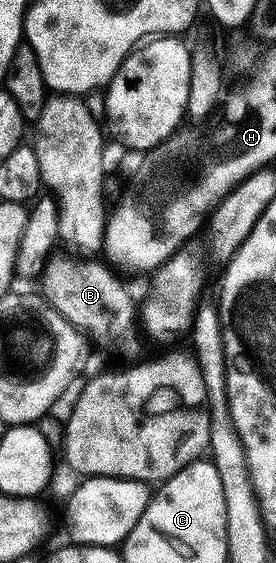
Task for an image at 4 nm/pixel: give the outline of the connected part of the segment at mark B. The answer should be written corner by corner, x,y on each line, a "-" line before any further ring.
57,249
49,254
39,278
40,294
53,309
67,318
70,325
84,332
89,331
94,341
101,345
117,343
131,336
137,307
119,281
121,279
102,260
99,262
99,259
82,257
66,250

